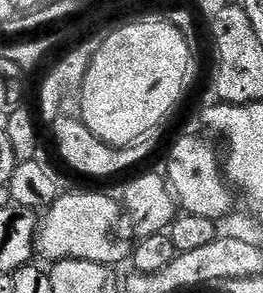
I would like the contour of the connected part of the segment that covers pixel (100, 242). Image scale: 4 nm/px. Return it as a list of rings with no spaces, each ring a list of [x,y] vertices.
[[[63,192],[56,203],[45,210],[38,227],[36,249],[39,254],[47,257],[47,262],[63,261],[64,259],[84,259],[88,263],[100,263],[107,267],[118,265],[129,258],[132,253],[131,242],[126,242],[124,225],[124,209],[106,193],[66,193]]]

